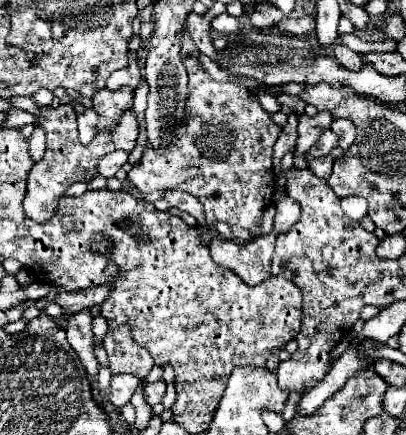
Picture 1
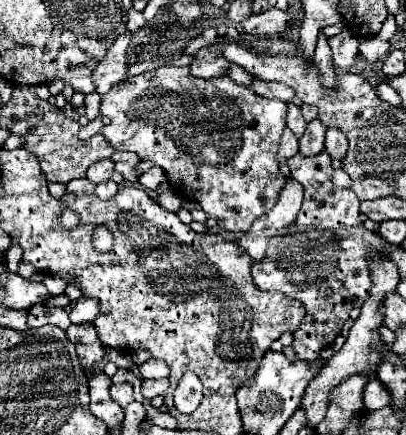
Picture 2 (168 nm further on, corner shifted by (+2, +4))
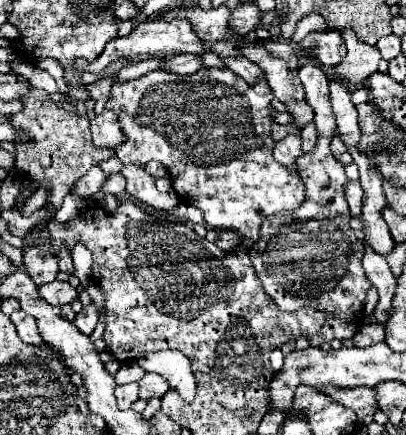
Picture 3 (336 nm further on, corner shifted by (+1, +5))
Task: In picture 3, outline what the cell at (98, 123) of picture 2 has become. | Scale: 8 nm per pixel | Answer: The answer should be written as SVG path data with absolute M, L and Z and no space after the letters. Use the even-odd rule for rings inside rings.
M104 110L100 116L94 116L90 120L90 132L92 132L92 142L96 146L108 146L114 150L122 142L126 142L126 136L118 126L118 116L112 110Z

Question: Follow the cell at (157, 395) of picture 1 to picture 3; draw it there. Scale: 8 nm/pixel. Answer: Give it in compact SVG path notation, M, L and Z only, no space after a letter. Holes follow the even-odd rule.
M146 372L144 378L138 382L138 386L140 386L140 398L144 398L144 400L154 398L154 396L160 398L170 388L168 382L160 374L156 374L156 372Z

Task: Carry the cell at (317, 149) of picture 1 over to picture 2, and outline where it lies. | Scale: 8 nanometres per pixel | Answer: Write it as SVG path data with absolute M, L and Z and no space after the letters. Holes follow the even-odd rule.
M313 119L307 125L305 135L299 139L299 153L305 157L313 157L313 155L321 153L325 147L325 131L327 131L327 127L319 119Z

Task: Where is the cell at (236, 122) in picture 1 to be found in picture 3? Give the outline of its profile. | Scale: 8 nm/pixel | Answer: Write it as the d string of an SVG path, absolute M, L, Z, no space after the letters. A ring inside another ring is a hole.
M202 68L190 76L148 72L142 78L114 84L106 108L118 114L120 126L126 134L126 142L116 148L116 156L124 164L136 166L146 166L150 160L158 160L168 168L172 186L180 200L200 208L208 228L236 230L256 242L264 218L294 210L304 202L302 180L288 172L272 156L272 98L274 94L266 80L250 86L236 74L222 74L222 68Z

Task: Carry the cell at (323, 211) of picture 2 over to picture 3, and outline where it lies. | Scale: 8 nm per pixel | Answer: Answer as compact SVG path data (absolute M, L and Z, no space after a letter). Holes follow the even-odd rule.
M308 60L298 70L298 74L300 74L300 80L306 90L306 102L314 110L314 124L318 128L316 148L312 152L300 156L296 162L300 168L302 182L306 186L306 198L304 198L302 206L292 210L290 214L276 214L276 216L266 218L266 222L260 228L260 240L250 250L250 258L256 268L258 278L262 280L266 294L276 302L278 308L298 310L298 306L310 306L310 308L324 312L326 324L322 326L320 334L316 338L308 338L312 346L322 346L324 342L332 342L334 338L346 340L356 334L358 324L360 326L364 324L364 298L366 298L366 292L372 288L372 284L362 270L362 250L364 250L362 242L354 236L354 230L350 228L350 210L348 210L348 202L346 202L346 194L344 194L348 176L344 172L344 164L338 162L334 158L334 154L330 152L330 136L334 138L334 134L336 134L336 122L334 122L330 96L328 96L330 94L328 92L328 76L314 60ZM284 246L306 246L306 248L304 248L302 256L298 252L296 260L292 262L292 260L284 260Z

